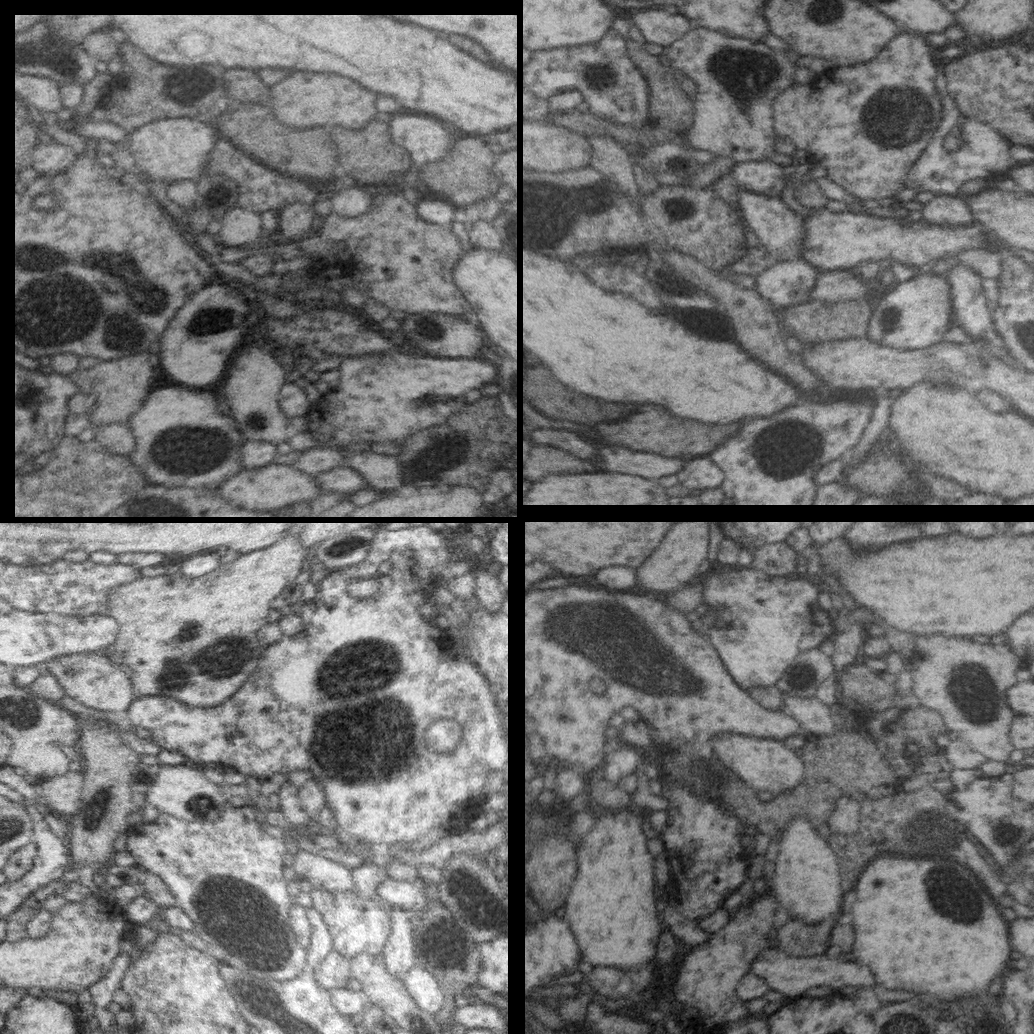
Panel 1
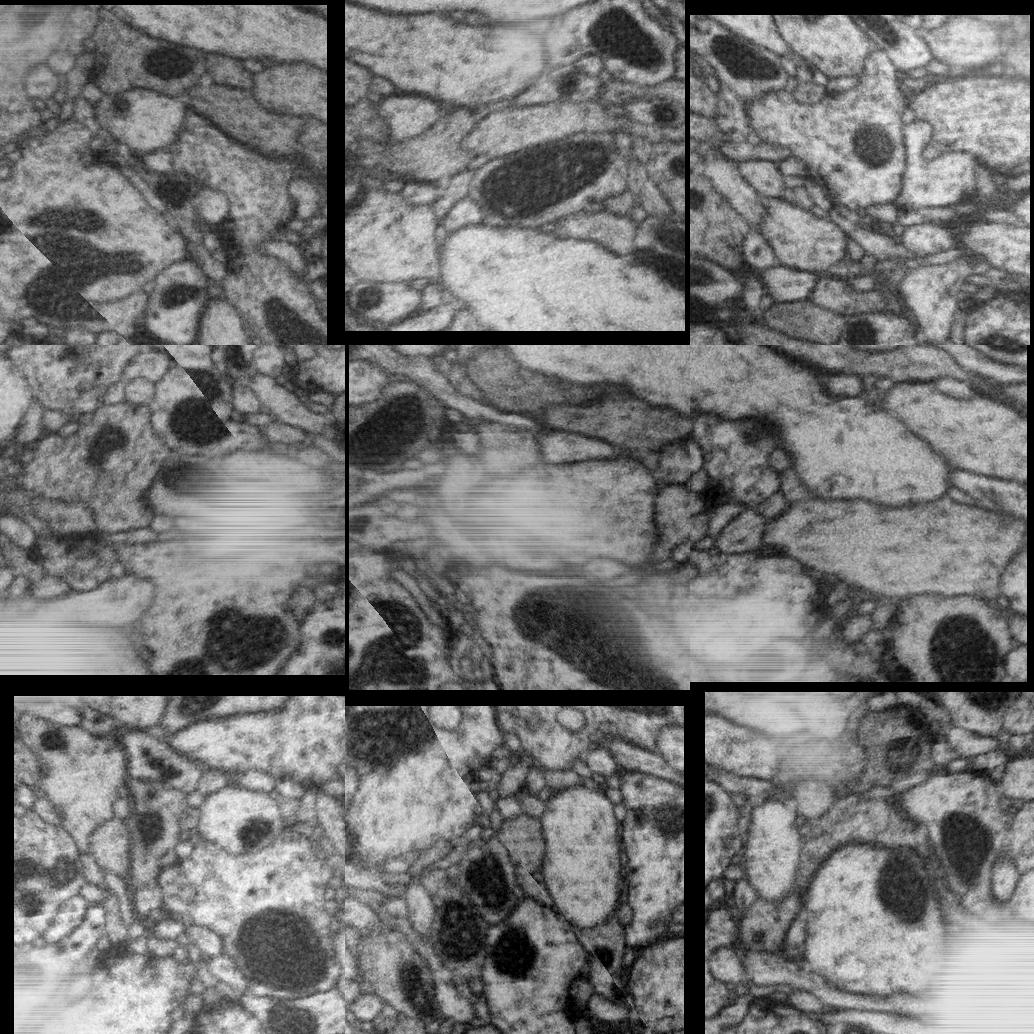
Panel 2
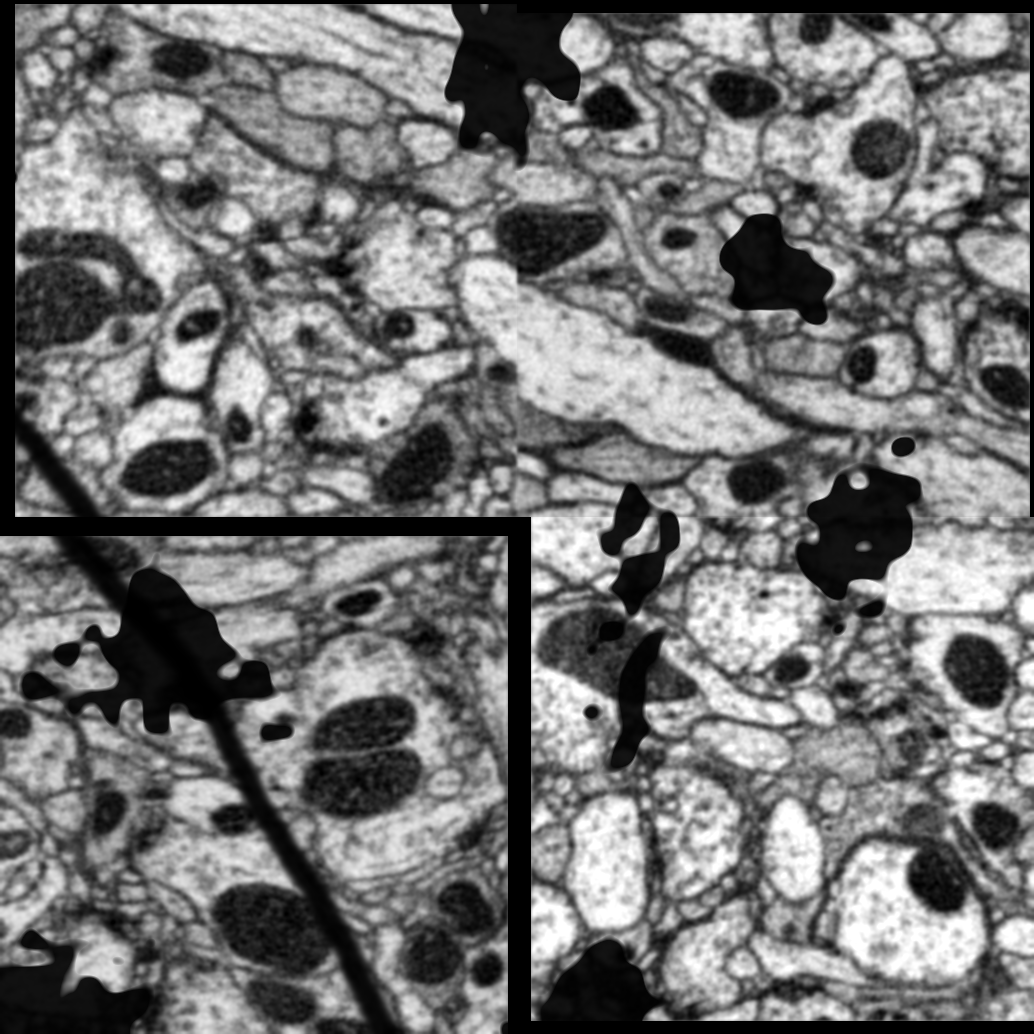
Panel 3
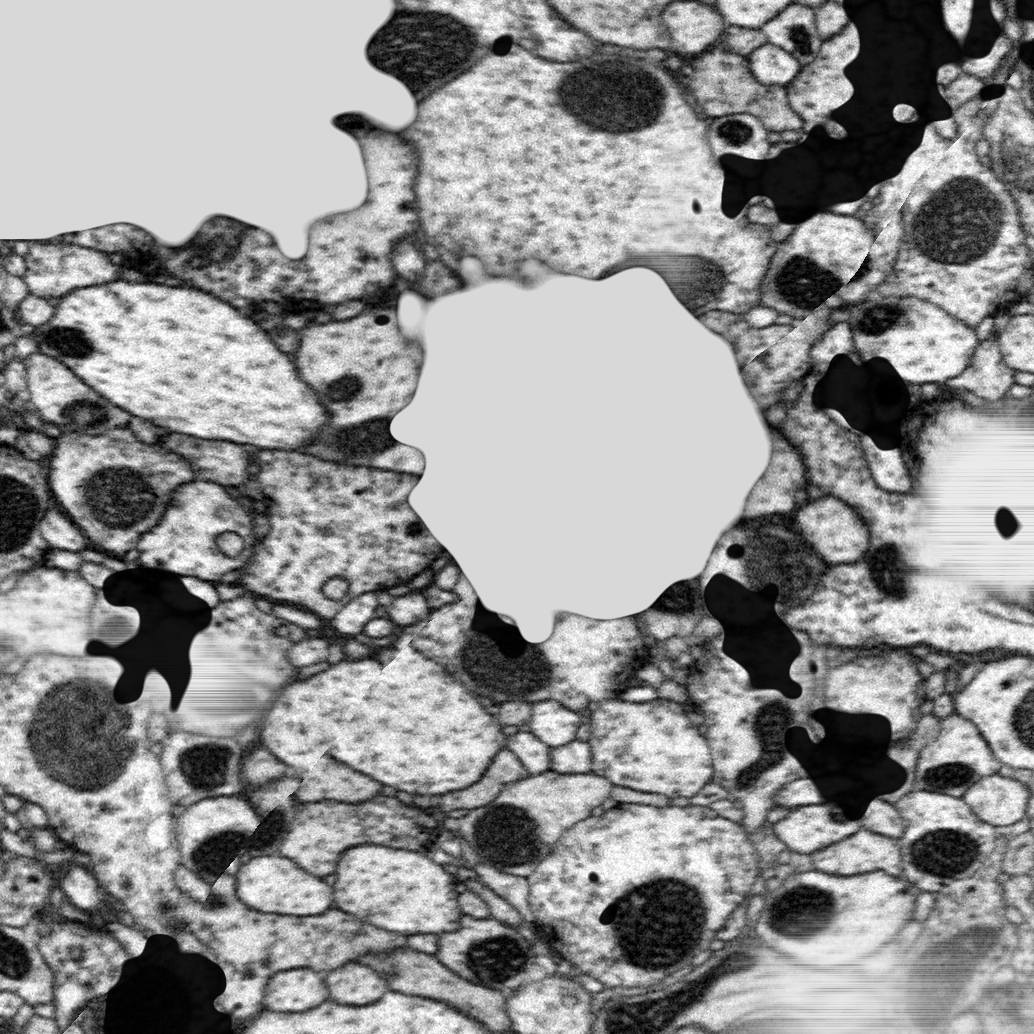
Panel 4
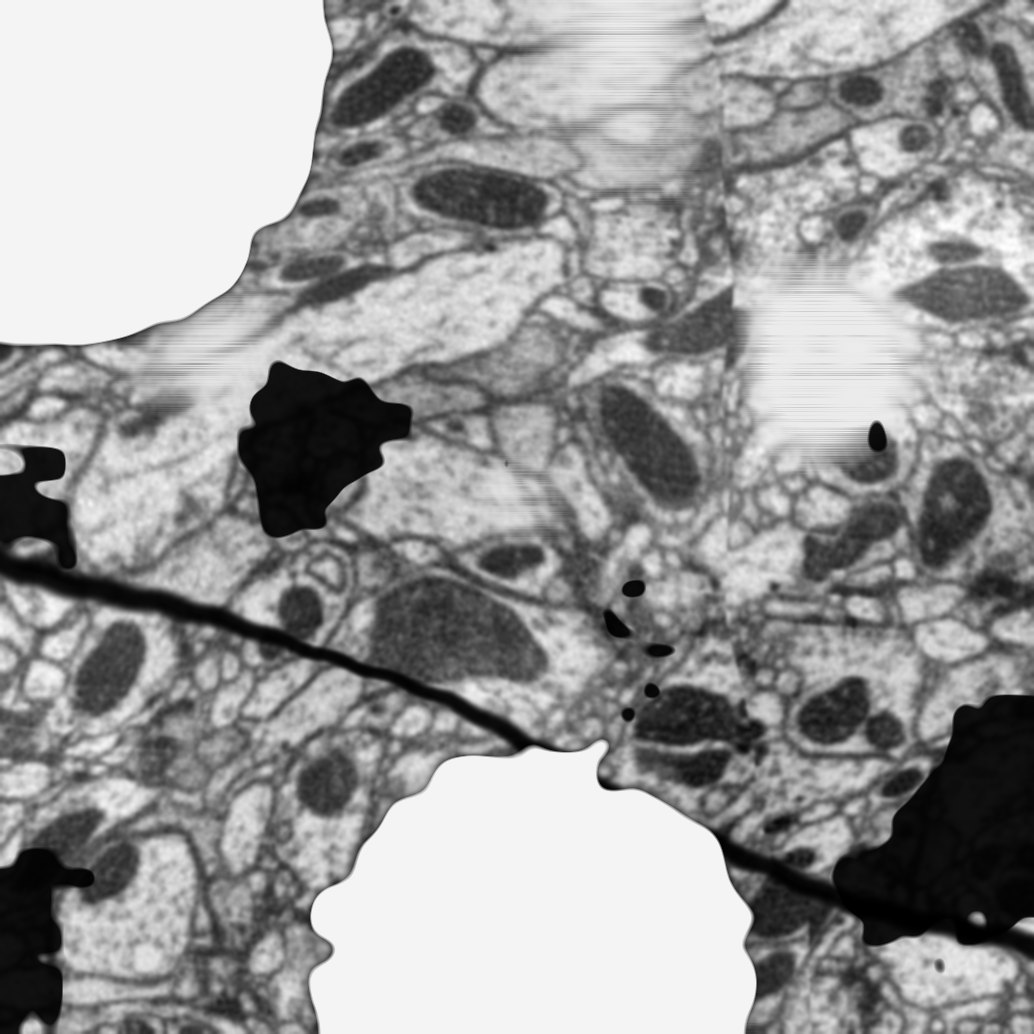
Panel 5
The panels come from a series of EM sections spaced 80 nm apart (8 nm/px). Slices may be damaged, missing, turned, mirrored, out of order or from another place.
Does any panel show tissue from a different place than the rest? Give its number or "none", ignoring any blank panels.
4

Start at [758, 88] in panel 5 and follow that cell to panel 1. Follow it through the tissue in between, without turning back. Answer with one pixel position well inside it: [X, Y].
[307, 98]

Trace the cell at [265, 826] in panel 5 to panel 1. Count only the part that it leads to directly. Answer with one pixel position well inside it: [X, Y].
[806, 873]

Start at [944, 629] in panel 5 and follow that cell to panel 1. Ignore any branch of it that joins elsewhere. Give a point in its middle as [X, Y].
[21, 639]

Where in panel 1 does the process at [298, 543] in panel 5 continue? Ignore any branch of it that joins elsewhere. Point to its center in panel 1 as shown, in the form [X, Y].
[777, 559]

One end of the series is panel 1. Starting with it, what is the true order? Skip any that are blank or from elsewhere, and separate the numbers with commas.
1, 3, 2, 5

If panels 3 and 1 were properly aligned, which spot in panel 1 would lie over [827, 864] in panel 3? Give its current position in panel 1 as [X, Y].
[840, 874]

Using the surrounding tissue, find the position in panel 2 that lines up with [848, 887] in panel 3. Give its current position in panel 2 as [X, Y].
[820, 902]

